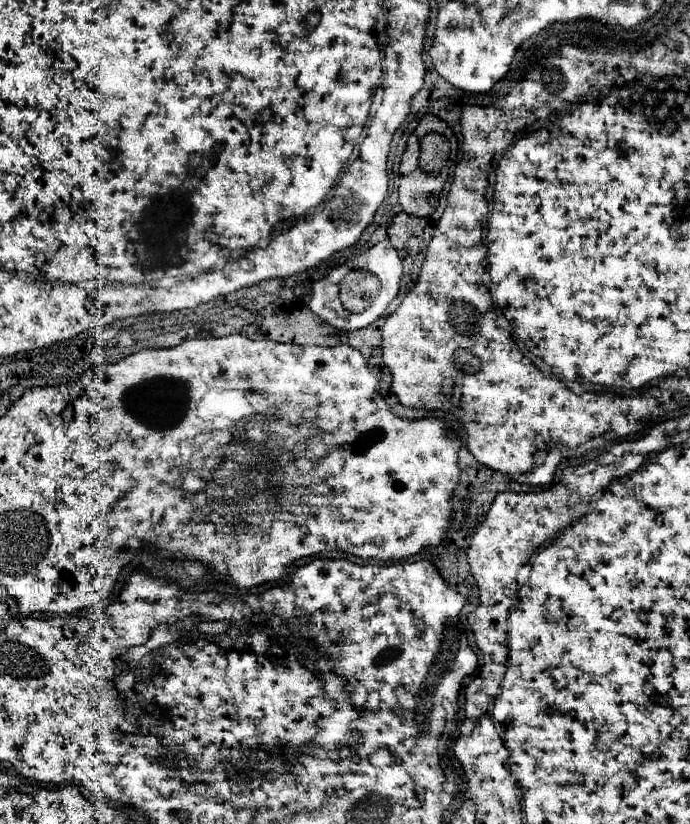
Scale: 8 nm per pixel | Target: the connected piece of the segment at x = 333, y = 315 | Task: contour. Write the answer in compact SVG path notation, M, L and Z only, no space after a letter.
M381 241L363 255L349 261L347 265L315 281L309 309L339 331L355 331L369 327L383 315L387 305L397 297L401 275L403 267L395 247L389 241Z

